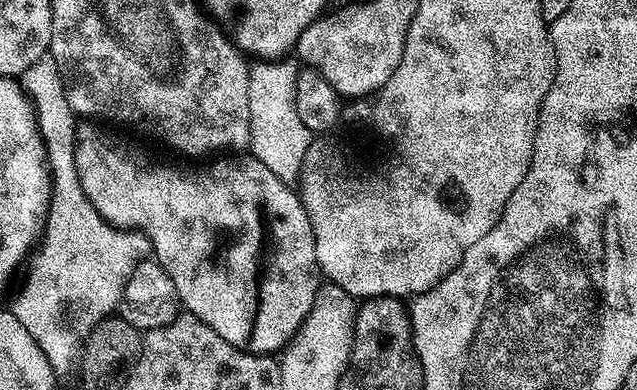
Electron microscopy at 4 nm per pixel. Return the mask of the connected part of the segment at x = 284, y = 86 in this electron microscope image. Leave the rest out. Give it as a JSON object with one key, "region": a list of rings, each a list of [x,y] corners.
{"region":[[[259,58],[250,65],[249,74],[250,155],[265,162],[265,166],[269,166],[269,170],[273,170],[277,178],[288,182],[298,181],[307,152],[313,147],[313,133],[297,115],[295,80],[299,77],[301,68],[294,59],[292,60]]]}

